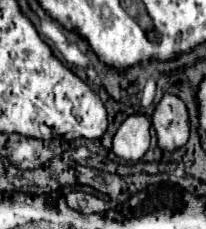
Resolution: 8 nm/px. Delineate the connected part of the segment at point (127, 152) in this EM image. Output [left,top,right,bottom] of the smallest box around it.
[112,113,150,161]

